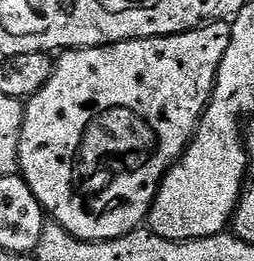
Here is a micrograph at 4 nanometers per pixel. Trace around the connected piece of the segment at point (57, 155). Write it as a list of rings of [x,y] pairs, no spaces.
[[[228,20],[210,21],[198,29],[173,33],[169,37],[139,37],[132,41],[117,41],[114,45],[97,46],[94,49],[67,49],[58,56],[61,58],[53,61],[53,70],[47,83],[43,83],[43,87],[39,87],[39,91],[35,91],[35,95],[24,102],[25,114],[19,135],[17,164],[19,176],[25,180],[27,187],[31,187],[31,191],[35,191],[35,199],[39,199],[46,214],[56,224],[62,225],[72,237],[78,237],[81,241],[110,241],[138,232],[148,222],[161,181],[185,153],[185,148],[197,132],[197,124],[201,122],[201,117],[209,106],[213,87],[217,84],[219,63],[223,63],[223,55],[227,55],[227,43],[231,43],[232,30],[233,26]]]

